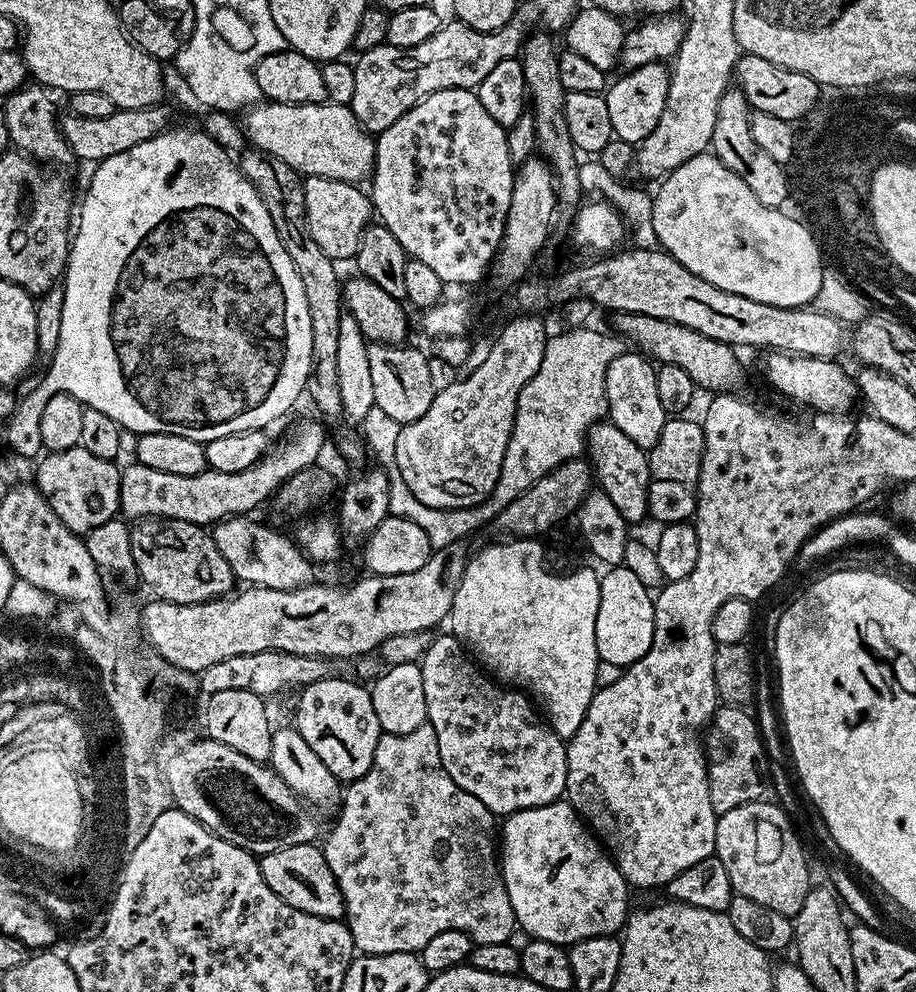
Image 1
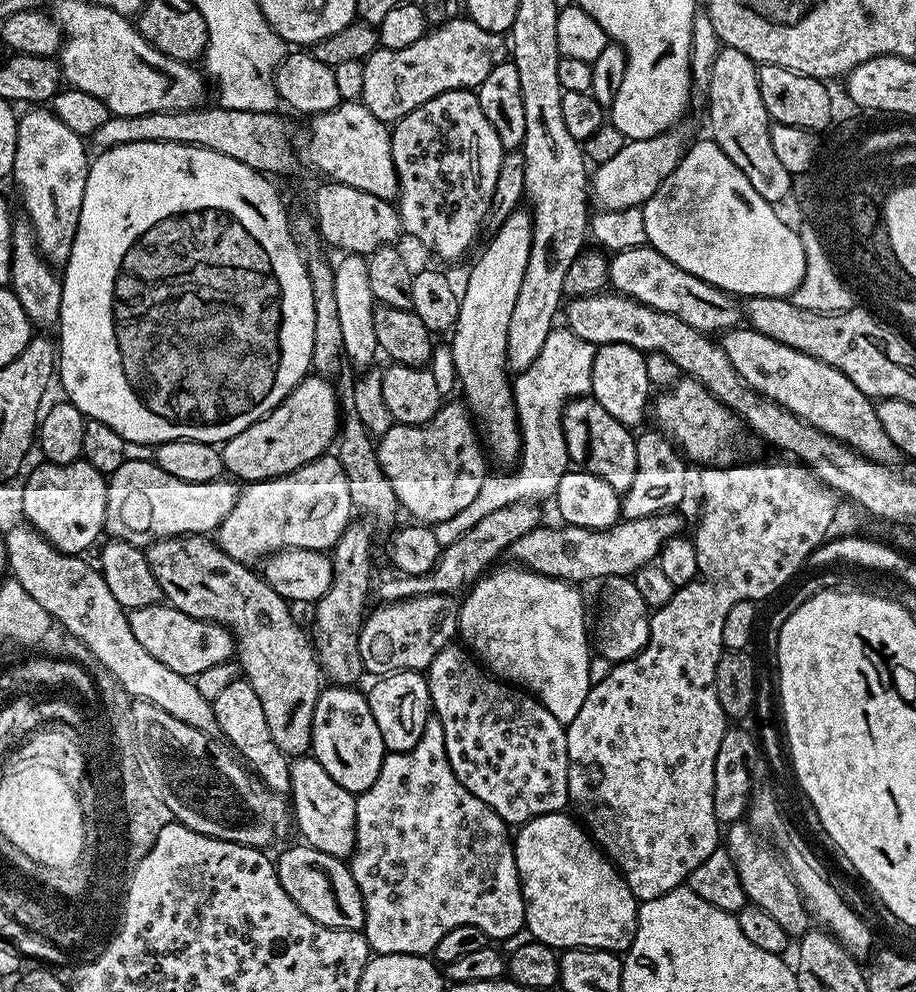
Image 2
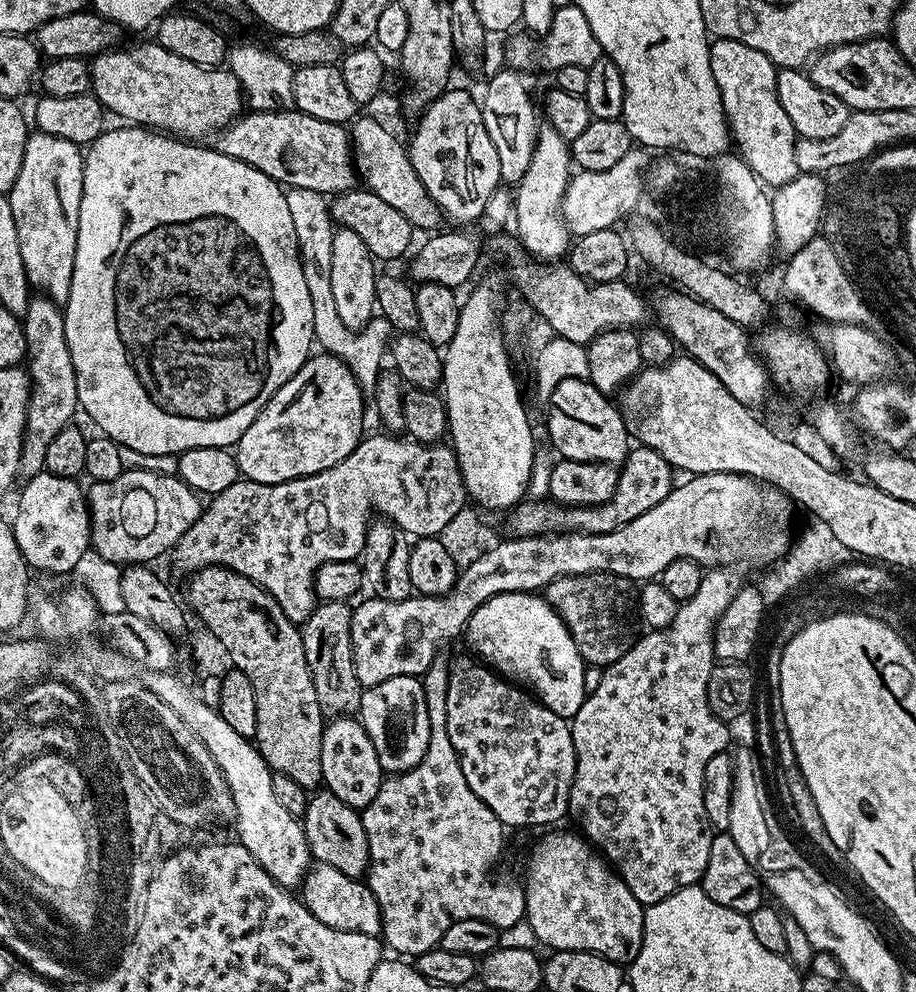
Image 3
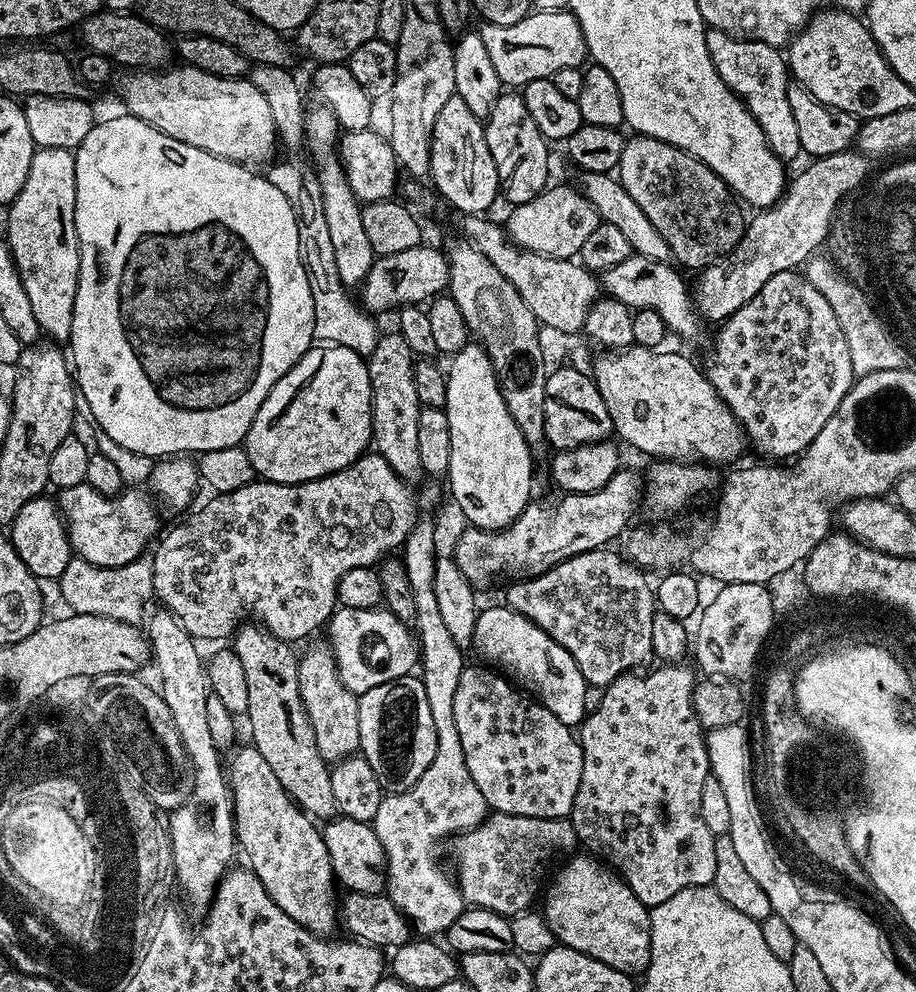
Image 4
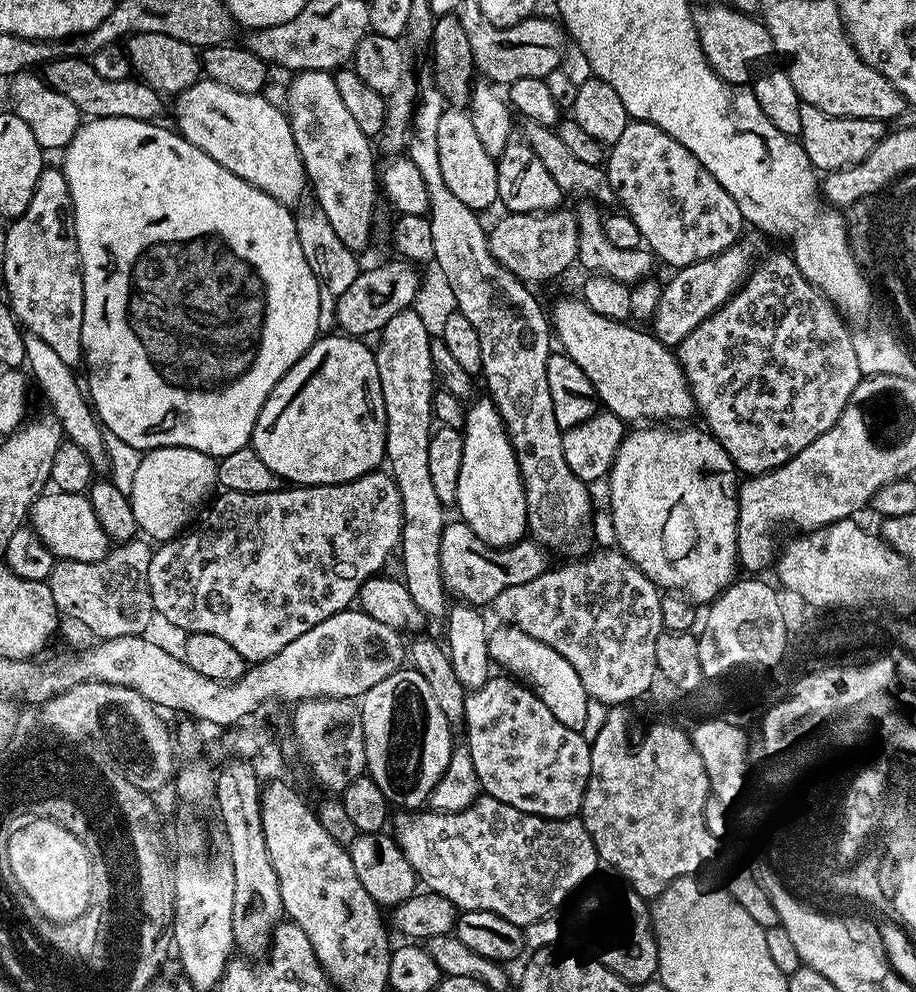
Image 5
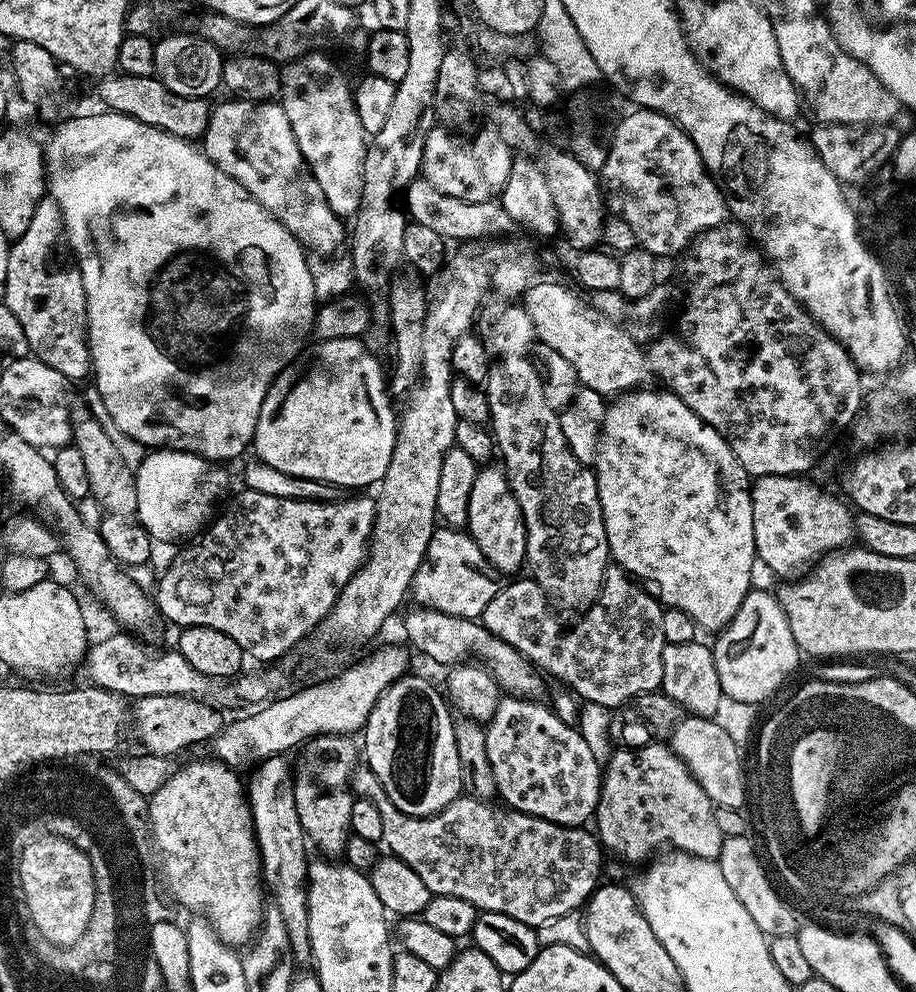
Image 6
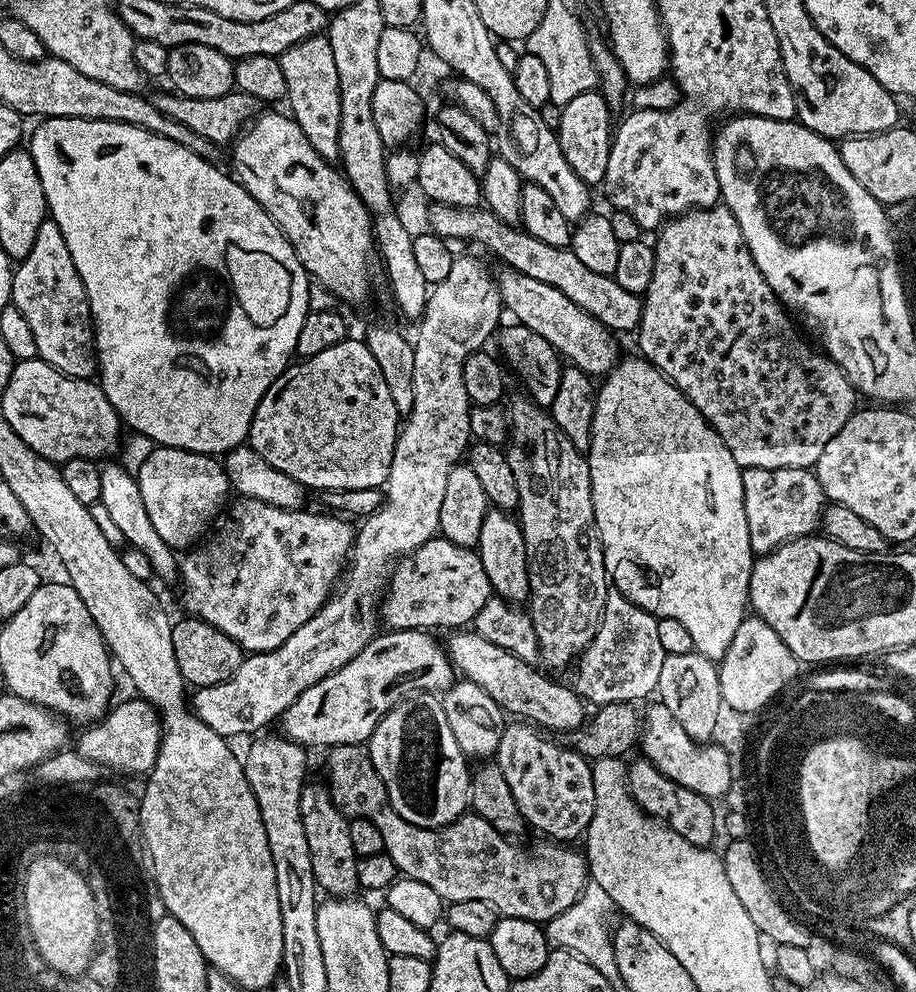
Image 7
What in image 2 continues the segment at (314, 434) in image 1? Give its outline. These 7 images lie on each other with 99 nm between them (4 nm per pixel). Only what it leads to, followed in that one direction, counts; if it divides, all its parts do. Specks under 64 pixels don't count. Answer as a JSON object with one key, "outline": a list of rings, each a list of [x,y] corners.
{"outline":[[[152,460],[122,462],[118,470],[107,477],[106,522],[104,532],[113,540],[130,542],[134,546],[147,549],[156,540],[165,540],[171,536],[202,536],[215,533],[216,528],[234,510],[238,488],[231,479],[221,478],[210,482],[182,482],[174,474],[166,474]]]}

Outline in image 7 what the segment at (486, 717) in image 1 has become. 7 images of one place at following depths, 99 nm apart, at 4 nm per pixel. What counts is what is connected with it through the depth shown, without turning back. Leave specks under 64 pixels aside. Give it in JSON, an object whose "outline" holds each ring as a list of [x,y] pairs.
{"outline":[[[527,722],[512,723],[505,727],[498,742],[494,763],[501,768],[521,815],[531,827],[533,824],[538,831],[548,835],[545,837],[553,841],[572,842],[575,836],[583,837],[590,826],[590,818],[594,818],[594,778],[591,763],[587,759],[584,761],[574,749],[563,748],[562,745],[547,740],[544,737],[547,735],[539,727]]]}

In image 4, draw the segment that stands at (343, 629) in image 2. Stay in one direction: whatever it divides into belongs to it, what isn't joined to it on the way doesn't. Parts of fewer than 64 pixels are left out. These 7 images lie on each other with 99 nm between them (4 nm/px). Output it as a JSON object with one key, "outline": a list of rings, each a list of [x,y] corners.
{"outline":[[[309,643],[298,660],[298,686],[300,697],[306,706],[310,724],[314,726],[314,740],[318,742],[318,754],[334,766],[340,760],[360,752],[358,734],[358,706],[360,697],[357,693],[346,690],[332,653],[332,645]]]}

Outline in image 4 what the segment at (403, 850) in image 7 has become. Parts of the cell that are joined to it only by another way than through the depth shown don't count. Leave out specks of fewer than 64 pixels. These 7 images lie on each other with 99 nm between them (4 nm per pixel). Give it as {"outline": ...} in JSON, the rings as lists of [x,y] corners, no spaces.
{"outline":[[[492,812],[477,828],[459,833],[454,843],[454,879],[465,901],[509,918],[529,911],[535,905],[532,903],[536,895],[538,900],[553,871],[552,863],[559,856],[571,857],[578,848],[571,819],[530,818],[505,812]]]}

